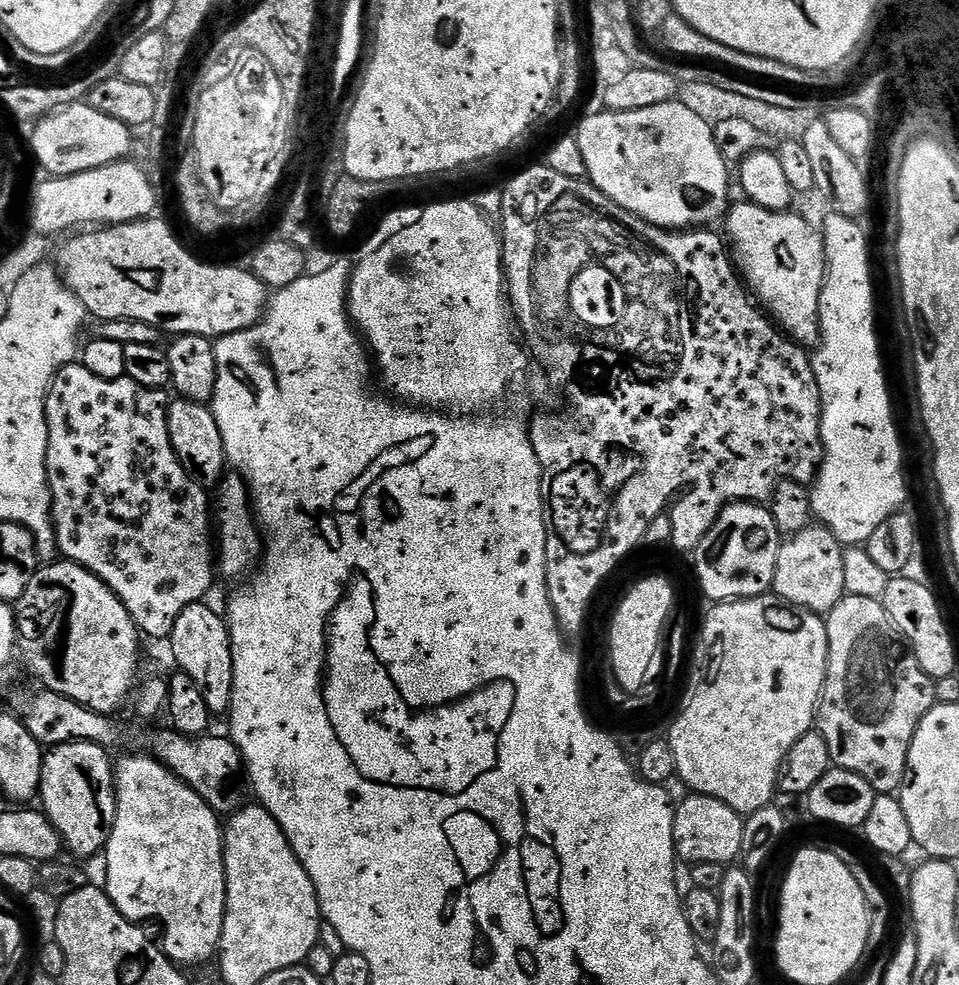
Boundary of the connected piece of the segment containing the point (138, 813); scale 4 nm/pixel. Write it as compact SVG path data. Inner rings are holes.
M151 754L124 756L114 768L116 821L108 839L108 884L106 891L127 920L145 922L157 916L164 923L162 947L177 966L204 964L217 955L224 933L228 882L224 865L224 828L211 806Z

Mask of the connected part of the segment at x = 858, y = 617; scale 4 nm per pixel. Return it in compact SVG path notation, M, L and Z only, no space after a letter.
M846 594L838 602L838 606L834 606L827 612L826 623L828 625L828 677L824 679L824 690L820 698L818 730L826 738L826 744L830 746L833 765L838 768L845 768L862 778L866 778L866 782L870 782L877 793L899 793L908 776L908 755L910 754L910 746L912 745L914 734L918 730L924 715L931 708L935 708L938 703L935 683L932 677L926 674L926 670L922 670L918 658L912 653L912 645L909 644L907 638L902 634L902 630L898 630L894 618L890 618L890 614L884 609L883 599L856 597Z

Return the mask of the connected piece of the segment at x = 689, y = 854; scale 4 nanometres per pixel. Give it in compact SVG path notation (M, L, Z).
M688 794L684 801L676 804L674 846L677 857L683 863L685 860L688 866L702 862L718 862L728 866L739 861L744 852L745 821L738 810L718 798Z

